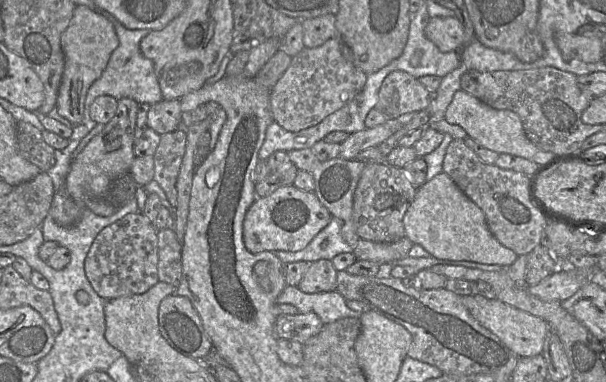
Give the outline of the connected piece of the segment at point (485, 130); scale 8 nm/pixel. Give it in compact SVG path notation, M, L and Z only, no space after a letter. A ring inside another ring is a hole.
M462 89L453 95L453 99L445 112L445 120L450 124L461 126L470 138L498 154L523 157L540 165L558 155L536 147L526 136L521 119L515 112L494 109Z

